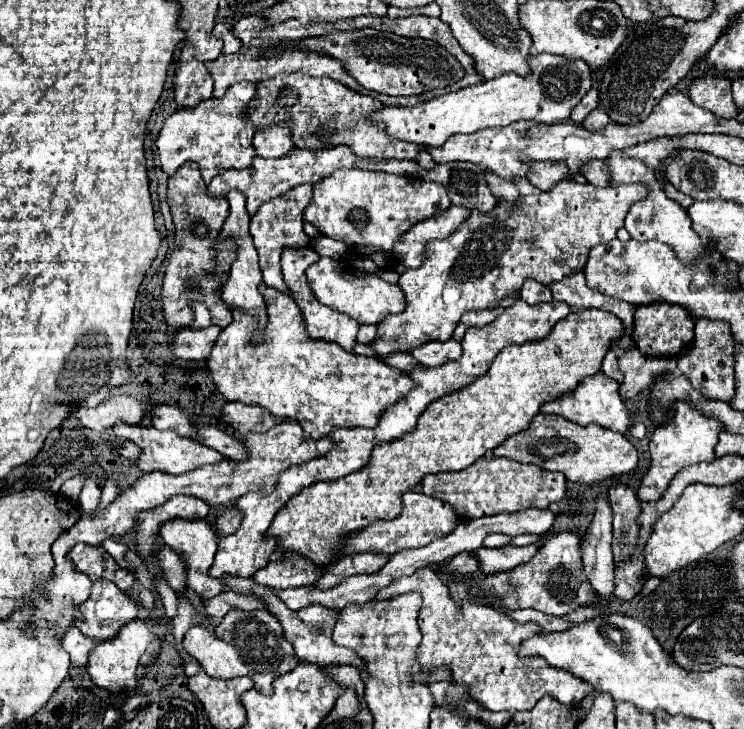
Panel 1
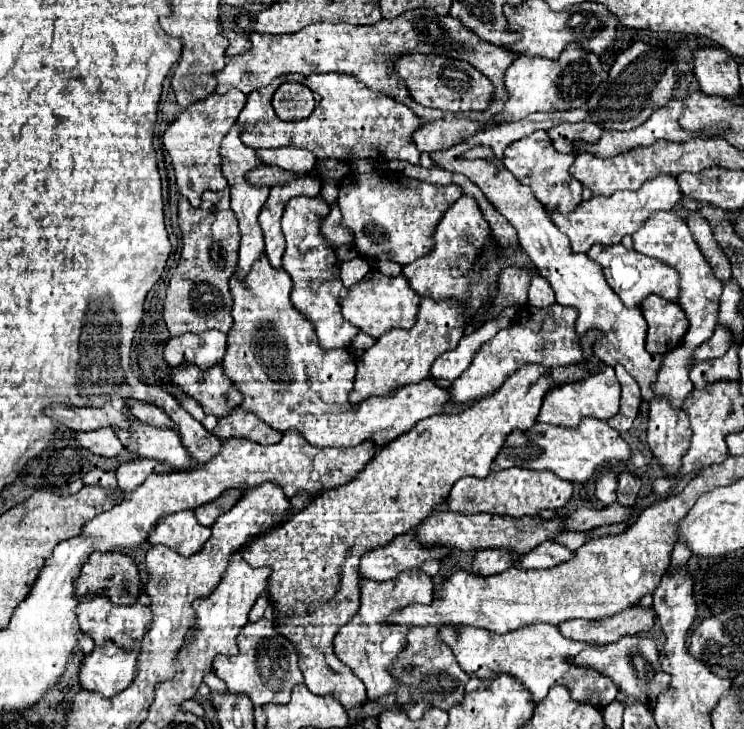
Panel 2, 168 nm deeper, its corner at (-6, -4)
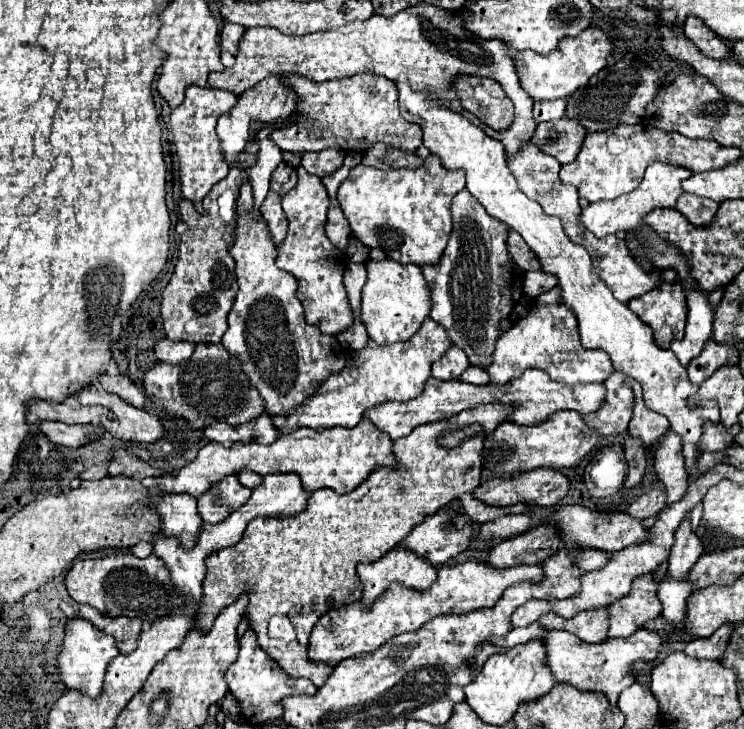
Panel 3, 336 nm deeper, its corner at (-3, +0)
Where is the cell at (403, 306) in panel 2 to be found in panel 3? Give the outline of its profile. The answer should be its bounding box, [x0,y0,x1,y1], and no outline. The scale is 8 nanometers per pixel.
[360,258,430,346]

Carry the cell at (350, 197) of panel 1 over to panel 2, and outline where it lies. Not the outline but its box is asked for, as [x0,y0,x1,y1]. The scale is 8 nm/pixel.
[337,172,463,266]

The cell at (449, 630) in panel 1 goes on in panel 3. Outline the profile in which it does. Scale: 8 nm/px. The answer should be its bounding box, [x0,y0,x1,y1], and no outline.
[488,622,662,704]

